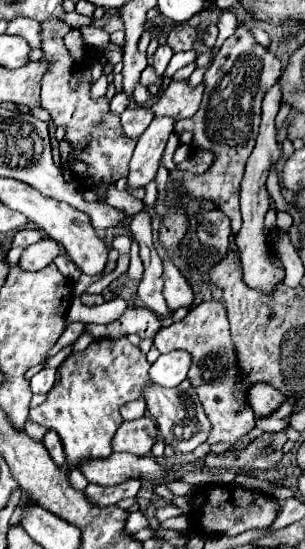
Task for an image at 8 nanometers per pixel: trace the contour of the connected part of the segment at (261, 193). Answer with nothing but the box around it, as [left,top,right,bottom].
[233,84,285,296]

